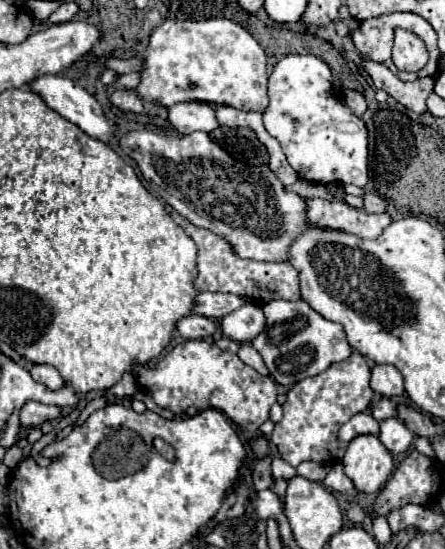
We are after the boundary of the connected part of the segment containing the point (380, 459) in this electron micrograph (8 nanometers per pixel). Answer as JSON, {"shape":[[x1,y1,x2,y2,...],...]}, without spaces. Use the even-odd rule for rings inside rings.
{"shape":[[376,435,354,437,342,457,346,477,360,493,376,493,388,481,394,461]]}

